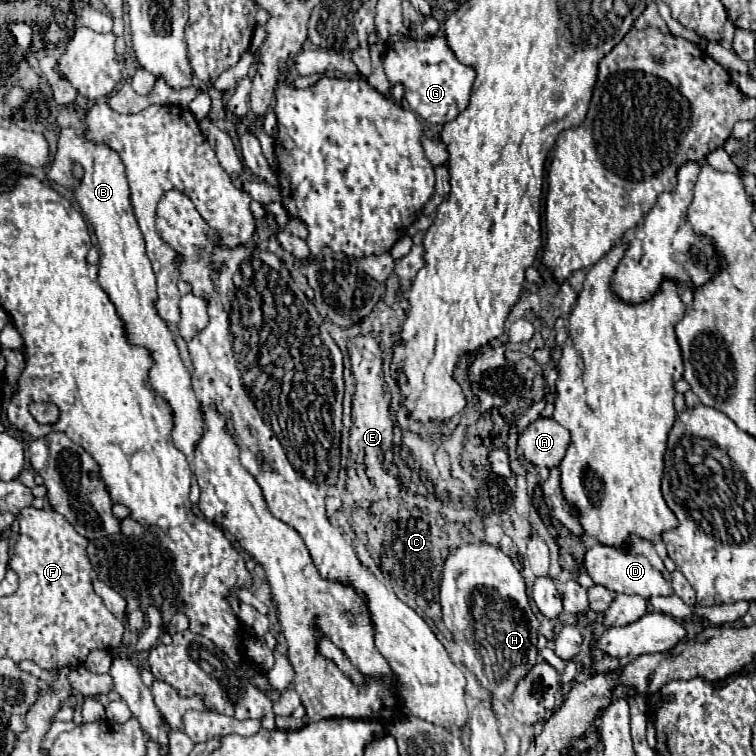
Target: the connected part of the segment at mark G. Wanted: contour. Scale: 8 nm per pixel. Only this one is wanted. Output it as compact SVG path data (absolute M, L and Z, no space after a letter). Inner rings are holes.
M444 37L406 39L390 43L384 55L384 71L390 83L402 83L406 89L406 101L414 113L422 119L444 125L452 121L460 111L468 107L470 89L474 83L474 69L462 65L450 51Z

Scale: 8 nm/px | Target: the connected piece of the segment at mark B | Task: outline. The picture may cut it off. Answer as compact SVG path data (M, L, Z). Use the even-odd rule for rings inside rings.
M74 105L62 107L58 111L56 123L60 127L58 151L52 165L48 167L48 175L52 181L64 185L74 193L80 209L94 227L94 233L98 237L98 249L102 253L98 265L98 283L114 303L118 317L126 327L126 339L132 345L140 345L150 351L154 365L148 371L148 379L152 389L162 395L162 399L166 399L172 409L172 441L186 457L192 457L198 439L202 439L204 433L204 417L200 411L200 401L196 399L190 385L190 373L178 355L174 331L156 311L156 277L146 257L142 233L138 229L138 221L134 219L134 209L130 207L130 189L126 183L122 159L110 147L86 139L86 123L82 119L82 111L78 111ZM74 163L82 165L82 179L76 179L72 175Z

